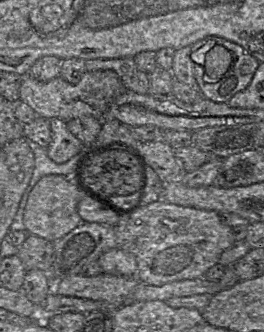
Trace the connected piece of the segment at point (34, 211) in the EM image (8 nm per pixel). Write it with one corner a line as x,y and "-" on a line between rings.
58,174
43,176
31,190
25,206
23,222
28,234
42,237
51,242
65,236
84,222
77,211
77,204
82,195
83,192
72,177

